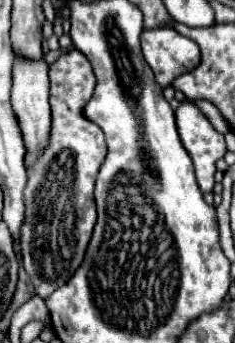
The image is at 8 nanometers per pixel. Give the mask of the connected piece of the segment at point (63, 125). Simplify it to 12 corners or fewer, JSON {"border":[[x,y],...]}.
{"border":[[71,49],[49,69],[49,147],[27,169],[23,267],[39,297],[81,265],[107,155]]}

